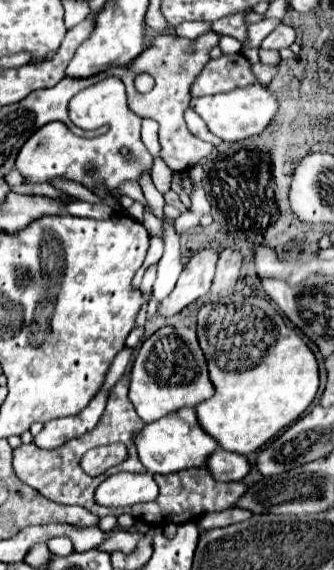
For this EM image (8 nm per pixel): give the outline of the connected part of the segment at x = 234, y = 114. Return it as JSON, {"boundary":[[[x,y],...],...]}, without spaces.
{"boundary":[[[255,84],[247,88],[237,88],[235,92],[193,98],[191,108],[205,120],[209,130],[215,136],[219,136],[223,142],[239,142],[259,134],[269,124],[269,120],[277,112],[277,98],[265,86]]]}

